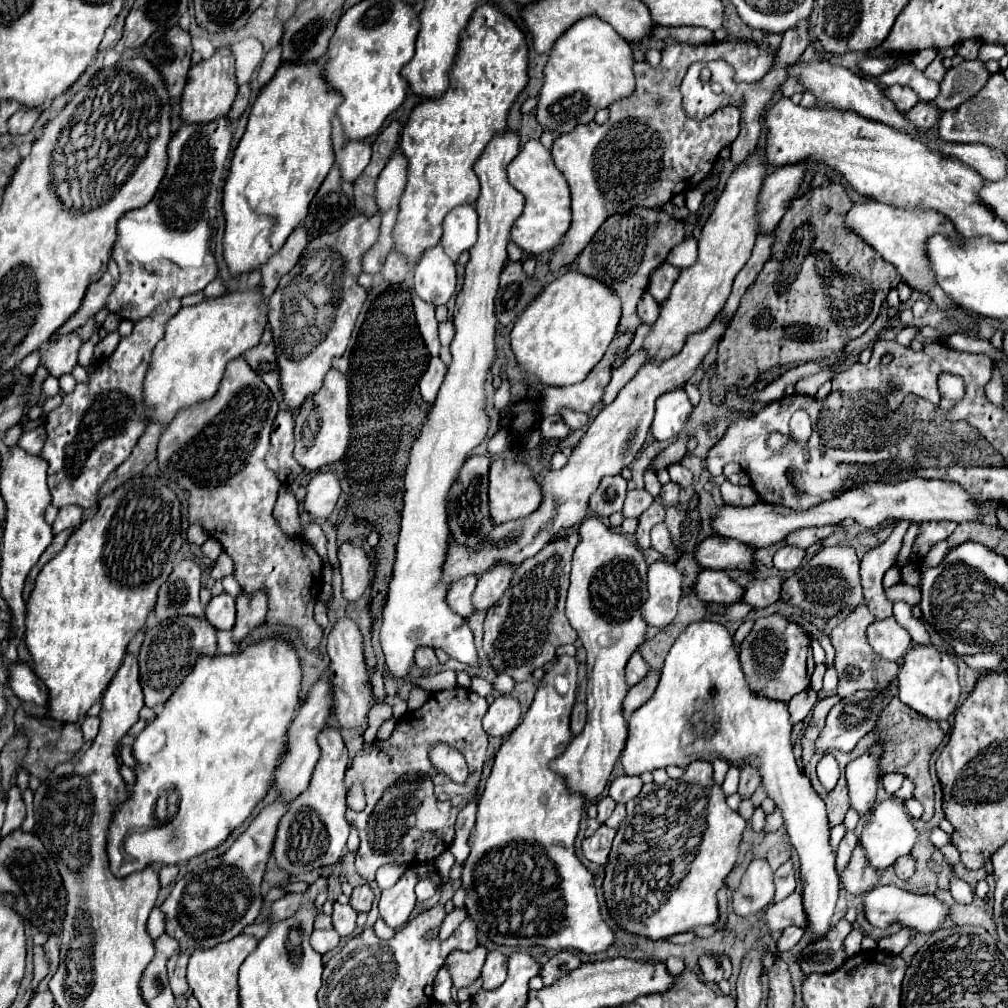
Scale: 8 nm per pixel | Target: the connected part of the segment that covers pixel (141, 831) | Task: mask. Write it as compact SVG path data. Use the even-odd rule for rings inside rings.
M262 640L256 644L250 644L248 648L244 648L240 654L230 654L230 656L202 656L202 660L198 660L198 664L194 664L192 672L182 682L182 688L178 688L178 692L174 692L174 696L170 696L170 700L164 704L164 710L136 736L134 746L132 746L132 754L136 758L136 784L130 790L130 796L126 802L118 804L118 808L114 808L114 816L108 828L108 836L106 836L106 852L110 858L110 870L114 876L118 878L126 878L132 872L138 872L146 866L152 864L160 864L160 866L168 866L168 864L182 864L188 862L194 856L200 856L216 846L220 846L228 834L238 828L254 810L254 806L266 796L270 784L272 784L272 774L278 766L278 760L282 756L284 750L284 742L286 742L286 730L296 714L296 710L300 708L300 662L296 656L296 650L284 642L284 640Z

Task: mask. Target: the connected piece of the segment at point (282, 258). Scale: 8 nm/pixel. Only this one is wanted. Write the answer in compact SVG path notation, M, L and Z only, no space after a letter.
M298 226L298 228L288 236L286 244L282 246L282 250L276 252L276 254L260 268L260 272L262 272L262 284L264 284L264 296L266 296L266 298L270 298L270 296L274 294L280 278L282 278L284 274L288 274L288 272L296 266L296 262L300 260L300 254L302 254L302 250L306 248L306 244L308 244L306 230L304 230L304 226Z

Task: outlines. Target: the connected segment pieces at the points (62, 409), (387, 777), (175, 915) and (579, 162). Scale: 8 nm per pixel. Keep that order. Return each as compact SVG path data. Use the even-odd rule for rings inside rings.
M180 300L162 302L150 316L134 322L130 336L122 336L116 350L98 362L88 382L76 384L70 394L64 394L62 404L46 416L46 444L40 456L48 462L48 488L52 506L68 504L84 510L94 510L98 490L106 478L130 456L138 438L144 434L148 420L144 418L142 380L154 344L162 338L166 322L180 310Z
M456 686L452 690L434 692L430 696L430 700L420 710L406 712L398 720L392 736L386 742L376 740L374 746L370 746L368 750L362 750L354 758L352 768L348 768L348 772L346 772L346 786L350 788L350 778L358 778L366 786L366 808L360 810L360 812L348 810L346 818L358 828L358 834L360 834L360 850L358 850L358 856L356 856L356 872L366 882L372 882L374 876L376 876L376 870L380 866L388 864L388 862L398 860L398 862L404 862L408 866L416 866L416 864L420 864L424 860L438 858L452 844L452 840L454 840L454 816L456 816L456 812L460 808L452 806L452 804L446 804L446 812L444 812L444 808L440 806L436 796L434 796L434 800L426 800L426 762L430 762L428 752L436 744L448 744L448 746L456 748L458 752L464 752L470 774L468 774L468 780L462 784L460 794L462 794L464 802L468 802L472 798L474 790L478 788L482 766L484 766L484 754L486 754L486 746L488 746L488 736L486 736L486 732L482 728L482 716L486 714L486 710L488 710L488 702L482 696L478 696L476 692L472 692L472 690ZM418 812L422 812L422 816L426 816L426 818L428 816L438 818L436 822L430 820L432 824L436 824L438 830L414 830L414 816Z
M280 800L262 808L262 812L250 822L250 826L240 834L240 838L226 854L210 858L188 872L174 884L170 896L160 906L166 918L166 934L174 936L180 942L178 954L174 954L168 962L168 980L176 1000L180 1000L188 990L186 966L190 954L196 948L212 948L220 942L232 940L256 920L262 906L260 882L272 852L276 828L280 824L280 818L286 814L286 808L288 806L284 806Z
M724 40L724 42L708 42L708 44L700 44L700 46L676 42L676 44L664 46L662 60L658 66L650 66L650 64L646 64L646 60L634 62L636 88L628 98L612 102L608 122L604 122L604 124L588 122L584 126L578 126L574 132L562 134L554 140L554 146L552 146L554 164L564 174L564 178L570 186L570 192L572 192L572 224L570 224L570 230L566 232L566 236L562 238L562 242L552 252L550 272L556 272L562 266L572 264L576 260L576 256L592 240L592 236L596 234L600 224L604 224L604 220L610 214L626 212L626 202L630 206L640 206L640 208L662 208L666 202L672 200L672 196L676 196L680 192L688 192L690 186L698 186L712 172L720 150L724 146L730 146L736 140L736 136L740 134L740 110L736 106L724 106L706 120L692 120L684 114L680 84L692 62L726 60L736 72L734 82L756 84L772 70L774 56L776 56L776 52L762 50L754 42Z

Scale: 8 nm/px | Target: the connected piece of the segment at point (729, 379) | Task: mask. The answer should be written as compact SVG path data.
M828 184L810 190L790 204L774 232L772 256L766 260L762 272L748 288L746 296L742 298L742 308L738 308L718 344L716 372L710 384L710 400L714 404L722 404L730 388L752 386L760 374L772 368L810 362L842 352L850 340L862 336L872 326L898 272L872 246L844 226L844 216L850 206L852 202L842 184Z

